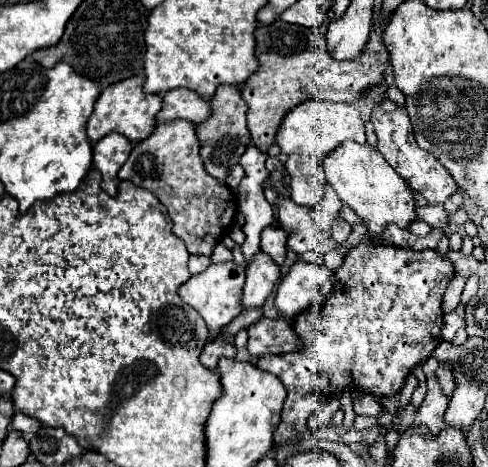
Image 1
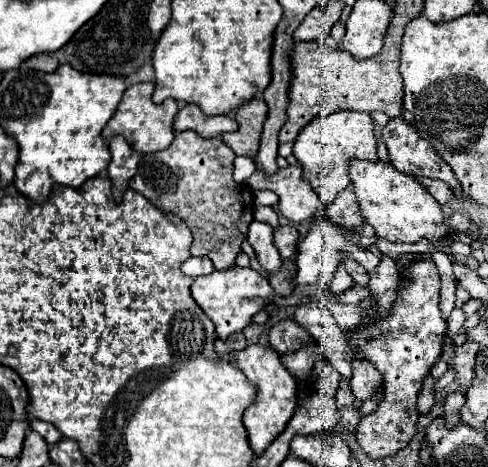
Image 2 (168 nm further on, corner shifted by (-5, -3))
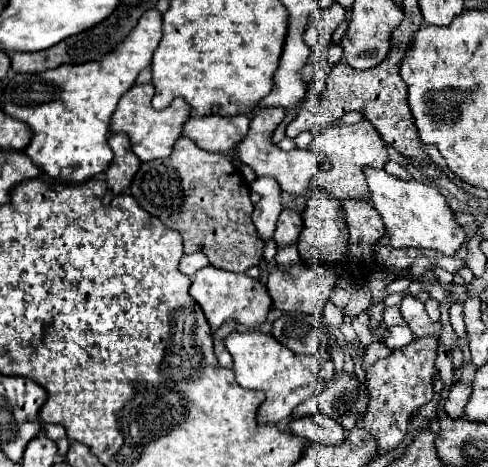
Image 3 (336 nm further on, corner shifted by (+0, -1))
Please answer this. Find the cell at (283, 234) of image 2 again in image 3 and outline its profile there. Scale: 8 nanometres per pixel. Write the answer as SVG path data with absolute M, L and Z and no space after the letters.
M284 208L282 214L278 216L278 224L276 224L276 232L274 232L274 240L278 246L286 246L298 240L302 232L302 216L296 210L288 210Z

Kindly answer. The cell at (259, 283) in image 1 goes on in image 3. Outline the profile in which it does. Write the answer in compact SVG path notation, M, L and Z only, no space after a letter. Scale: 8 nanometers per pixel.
M256 178L250 184L252 192L260 194L260 202L254 206L254 226L264 242L268 242L276 230L276 218L282 212L282 196L274 178Z

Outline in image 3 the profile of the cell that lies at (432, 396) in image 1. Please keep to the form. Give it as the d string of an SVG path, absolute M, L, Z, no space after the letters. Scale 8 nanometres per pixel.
M454 382L450 392L448 392L448 398L444 402L444 412L450 418L460 418L464 414L466 402L470 400L470 394L472 394L470 382Z

